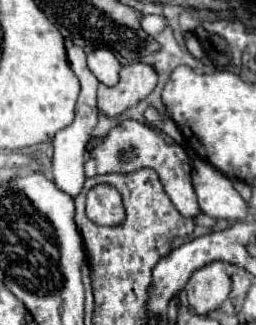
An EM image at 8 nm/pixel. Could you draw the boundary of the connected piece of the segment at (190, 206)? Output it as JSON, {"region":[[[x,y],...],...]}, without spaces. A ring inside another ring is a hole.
{"region":[[[124,119],[120,125],[110,129],[110,133],[104,137],[100,145],[96,145],[90,151],[90,159],[86,161],[86,177],[106,173],[130,173],[144,168],[154,169],[160,175],[166,193],[184,217],[196,217],[200,213],[192,185],[192,163],[184,147],[168,145],[150,125],[140,123],[136,119]]]}

